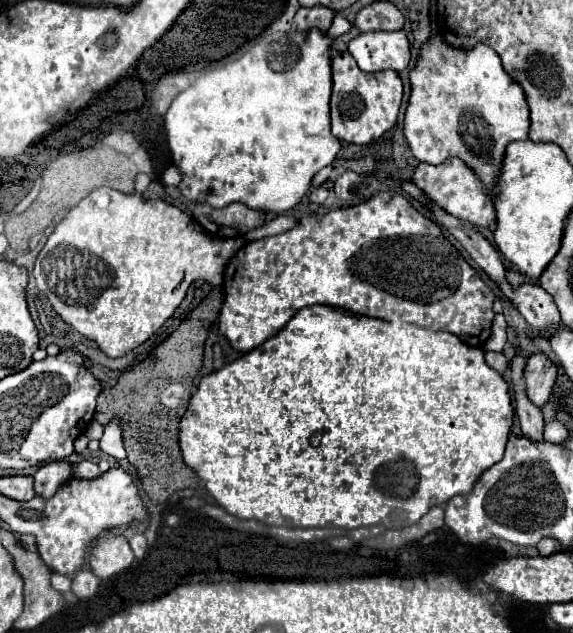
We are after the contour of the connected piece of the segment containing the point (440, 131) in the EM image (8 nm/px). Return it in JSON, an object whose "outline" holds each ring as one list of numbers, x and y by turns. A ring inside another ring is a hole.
{"outline":[[440,37,428,39,422,47,418,65,410,73,410,85,412,85,412,93,410,93,410,101,406,109,406,119,404,119,404,135,412,155,418,161,432,163,432,165,444,163,450,157,462,159,482,179,484,187,496,199,494,189,502,173,506,147,512,141,526,141,528,129,530,129,530,117,528,117,524,91,518,83,512,81,512,77,506,75,498,53,492,47,482,43,472,47,472,51,462,51,462,49,450,47]]}

